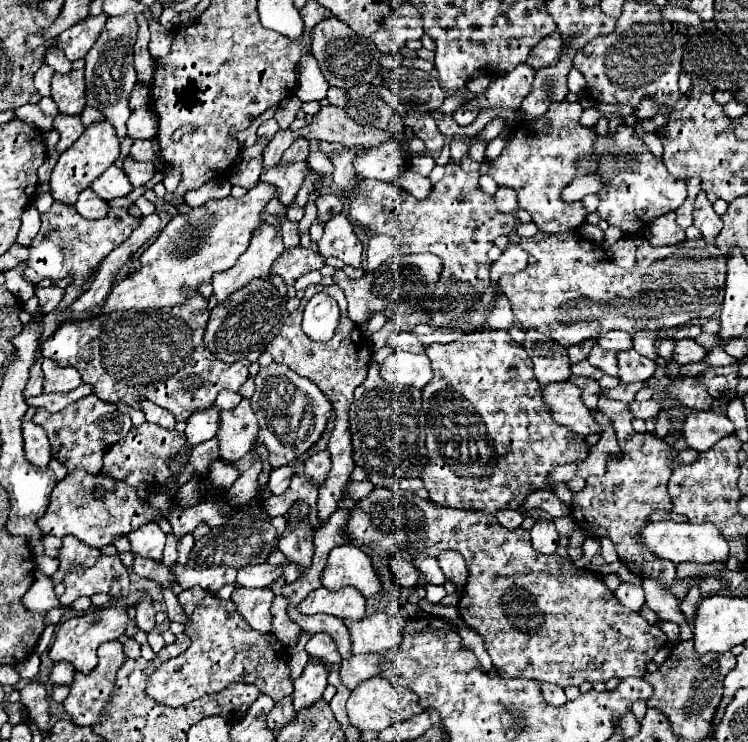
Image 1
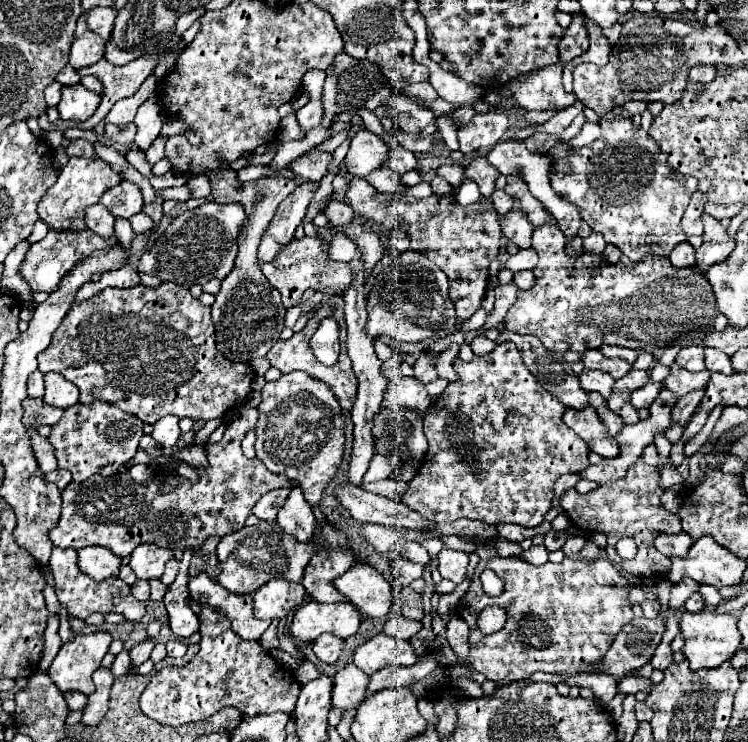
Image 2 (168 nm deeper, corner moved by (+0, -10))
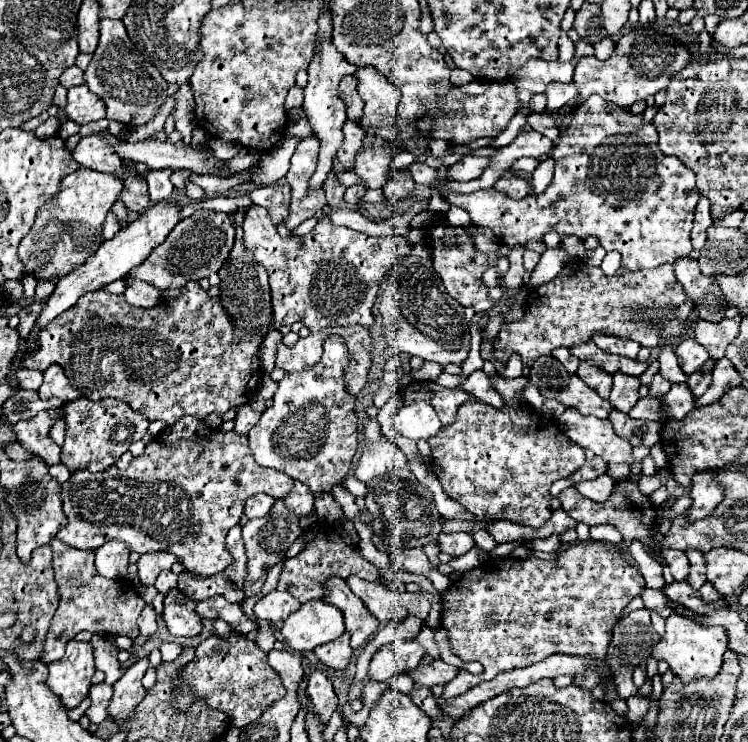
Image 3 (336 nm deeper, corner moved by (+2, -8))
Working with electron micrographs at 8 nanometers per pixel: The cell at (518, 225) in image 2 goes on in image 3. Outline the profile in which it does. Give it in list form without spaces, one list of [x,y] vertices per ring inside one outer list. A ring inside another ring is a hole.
[[[592,94],[588,100],[574,104],[572,122],[562,132],[560,142],[554,152],[554,178],[550,186],[534,196],[526,196],[520,200],[508,198],[504,192],[496,188],[476,190],[470,194],[458,194],[446,190],[446,180],[438,180],[432,186],[442,194],[450,204],[464,208],[474,226],[490,228],[498,240],[502,240],[508,248],[526,246],[530,240],[542,240],[542,236],[550,230],[556,230],[560,236],[572,234],[580,240],[588,236],[596,236],[604,250],[616,250],[622,256],[622,268],[634,270],[652,270],[662,264],[674,264],[680,258],[686,258],[692,250],[690,230],[694,222],[694,208],[698,204],[698,190],[694,182],[692,170],[688,170],[678,158],[660,154],[658,148],[658,132],[652,122],[644,122],[642,116],[632,114],[628,108],[612,106],[604,98]]]

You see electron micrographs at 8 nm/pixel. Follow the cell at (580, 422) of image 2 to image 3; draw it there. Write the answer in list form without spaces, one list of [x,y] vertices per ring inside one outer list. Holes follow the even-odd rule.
[[[566,408],[566,412],[558,418],[560,430],[572,438],[572,442],[582,448],[592,450],[606,464],[610,462],[626,462],[634,464],[632,446],[626,438],[616,436],[610,420],[600,420],[596,416],[584,416],[578,410]]]

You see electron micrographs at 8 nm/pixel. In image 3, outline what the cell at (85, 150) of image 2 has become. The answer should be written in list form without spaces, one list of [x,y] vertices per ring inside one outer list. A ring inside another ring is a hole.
[[[84,136],[78,142],[78,146],[72,150],[72,156],[84,168],[108,172],[108,174],[114,174],[114,176],[122,174],[120,156],[114,152],[114,148],[110,146],[110,142],[106,138]]]

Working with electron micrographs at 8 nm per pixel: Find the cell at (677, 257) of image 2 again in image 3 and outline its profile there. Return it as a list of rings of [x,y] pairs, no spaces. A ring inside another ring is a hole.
[[[690,258],[676,262],[674,270],[676,270],[678,282],[686,290],[686,296],[694,302],[694,310],[698,318],[706,322],[722,322],[730,302],[724,298],[714,278],[704,276],[698,268],[698,262]]]

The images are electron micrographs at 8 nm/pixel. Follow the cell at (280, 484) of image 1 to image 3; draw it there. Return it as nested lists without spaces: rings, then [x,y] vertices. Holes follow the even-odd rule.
[[[256,494],[256,496],[252,496],[252,498],[246,500],[246,504],[244,504],[244,514],[246,514],[248,518],[266,516],[266,514],[270,512],[272,504],[274,504],[274,498],[272,498],[272,496],[268,496],[268,494]]]

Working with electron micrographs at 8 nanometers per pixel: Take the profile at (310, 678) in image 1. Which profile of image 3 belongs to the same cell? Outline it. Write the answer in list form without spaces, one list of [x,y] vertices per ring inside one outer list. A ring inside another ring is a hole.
[[[314,670],[308,676],[306,692],[308,692],[308,696],[314,702],[314,710],[316,710],[318,718],[324,718],[324,722],[328,722],[332,712],[338,706],[338,696],[332,690],[332,682],[320,670]]]

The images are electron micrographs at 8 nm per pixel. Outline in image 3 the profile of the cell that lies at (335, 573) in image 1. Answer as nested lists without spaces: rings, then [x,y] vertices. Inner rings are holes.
[[[350,576],[348,586],[380,622],[400,622],[408,616],[408,610],[400,604],[398,596],[380,582],[366,582],[358,576]]]

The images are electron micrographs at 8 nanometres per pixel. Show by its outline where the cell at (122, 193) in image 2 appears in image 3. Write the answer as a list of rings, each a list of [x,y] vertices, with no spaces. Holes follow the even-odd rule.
[[[130,176],[124,180],[124,190],[120,194],[124,200],[124,206],[130,212],[144,212],[150,206],[150,196],[148,196],[148,184],[140,176]]]

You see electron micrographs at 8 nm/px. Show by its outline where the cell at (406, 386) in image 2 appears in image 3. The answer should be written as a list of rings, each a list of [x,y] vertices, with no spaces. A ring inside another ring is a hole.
[[[412,402],[410,406],[402,406],[398,410],[398,428],[402,436],[418,442],[434,438],[440,432],[442,424],[432,406],[426,402]]]

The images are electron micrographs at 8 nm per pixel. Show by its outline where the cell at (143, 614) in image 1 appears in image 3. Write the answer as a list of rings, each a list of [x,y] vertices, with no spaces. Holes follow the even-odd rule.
[[[140,658],[114,684],[114,696],[108,706],[108,718],[112,718],[112,720],[130,720],[132,718],[136,706],[146,696],[146,688],[142,686],[142,678],[144,678],[146,670],[148,670],[148,658]]]

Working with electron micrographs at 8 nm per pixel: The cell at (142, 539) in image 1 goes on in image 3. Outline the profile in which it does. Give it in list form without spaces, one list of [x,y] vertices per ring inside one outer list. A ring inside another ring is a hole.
[[[148,552],[138,560],[138,578],[144,586],[152,586],[162,570],[170,570],[176,564],[176,556],[168,552]]]

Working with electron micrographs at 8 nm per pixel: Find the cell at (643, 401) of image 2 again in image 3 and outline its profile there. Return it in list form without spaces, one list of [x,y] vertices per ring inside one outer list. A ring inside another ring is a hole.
[[[660,372],[654,376],[654,380],[652,380],[652,384],[650,384],[650,392],[648,392],[648,396],[650,398],[656,398],[656,396],[664,396],[668,390],[670,390],[670,382],[666,380],[666,378],[662,378],[660,376]]]

